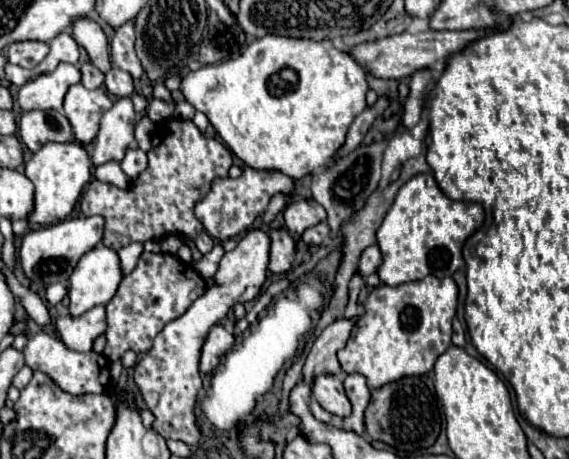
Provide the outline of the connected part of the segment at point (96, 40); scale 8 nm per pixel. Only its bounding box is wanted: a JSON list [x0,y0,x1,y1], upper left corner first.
[73,18,111,74]

